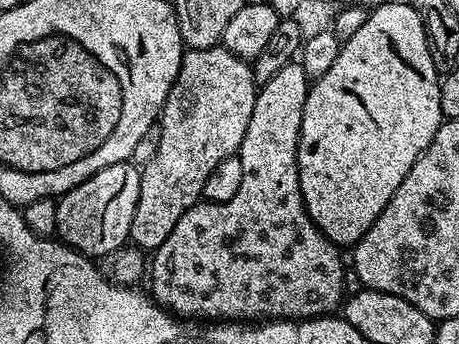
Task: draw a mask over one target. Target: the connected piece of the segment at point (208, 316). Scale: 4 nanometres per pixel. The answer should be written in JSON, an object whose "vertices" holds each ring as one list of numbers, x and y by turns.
{"vertices":[[298,60,290,61,273,79,269,79,264,85,258,86,255,102,253,103,253,115,249,118,249,127,245,127,245,139,241,139,241,147,237,156,241,159,241,187,237,187,237,195,228,201,204,201,200,200,181,219,177,219,177,227,169,231,169,239,161,243,159,249,154,250,149,261,149,281,151,277,150,296,155,304,161,306,176,317,184,319,202,319,207,323,221,321,238,321,240,323,262,323,272,319,290,319,301,321,309,317,325,317,334,314,340,308,345,294,342,289,345,263,339,258,340,246,335,245,313,223,313,219,307,214,307,208,301,195,301,183,299,182,299,164,297,163,297,151,299,150,299,136,301,135,301,119,305,115,305,99,309,88,309,78,305,75,305,67]]}

